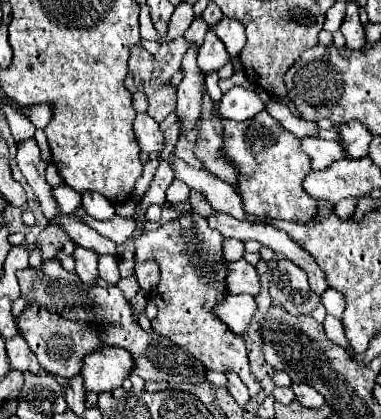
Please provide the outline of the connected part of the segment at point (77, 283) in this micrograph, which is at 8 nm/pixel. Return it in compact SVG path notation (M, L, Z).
M46 260L40 270L26 268L18 272L18 282L22 294L30 302L46 304L50 312L58 312L64 318L70 320L84 320L84 322L100 322L104 320L104 340L110 346L126 348L134 354L136 366L134 374L138 374L144 380L152 382L190 382L190 384L202 384L206 382L206 368L202 362L198 362L190 352L176 346L174 342L156 336L154 332L144 332L132 318L132 308L124 294L116 286L106 288L90 288L86 286L78 274L66 272L58 262Z

